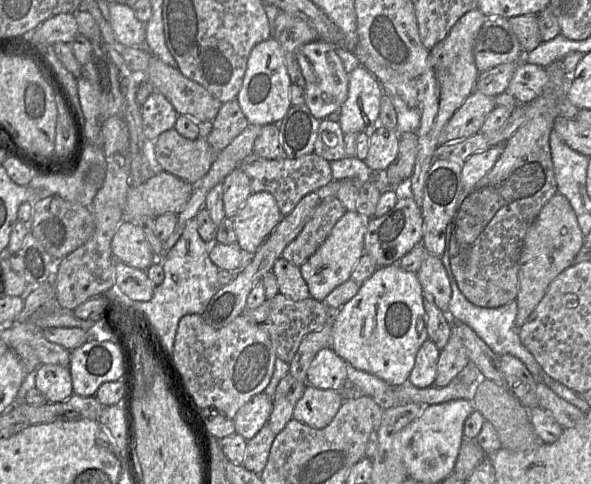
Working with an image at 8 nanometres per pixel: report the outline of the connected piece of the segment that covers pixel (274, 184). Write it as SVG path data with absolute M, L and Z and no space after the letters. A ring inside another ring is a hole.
M315 153L275 160L251 154L238 167L250 178L252 193L269 192L275 197L283 216L290 214L303 197L333 180L330 162Z

